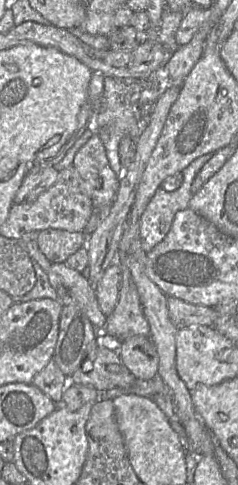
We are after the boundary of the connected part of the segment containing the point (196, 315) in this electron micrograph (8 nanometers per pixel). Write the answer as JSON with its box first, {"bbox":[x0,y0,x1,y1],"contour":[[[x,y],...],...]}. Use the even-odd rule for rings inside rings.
{"bbox":[168,296,217,329],"contour":[[[168,296],[168,311],[177,329],[190,326],[213,327],[217,313],[214,307],[191,304],[176,297]]]}

